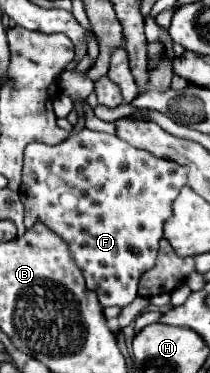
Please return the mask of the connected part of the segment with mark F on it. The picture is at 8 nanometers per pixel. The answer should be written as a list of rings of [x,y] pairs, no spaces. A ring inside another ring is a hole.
[[[83,127],[57,145],[31,143],[25,149],[25,167],[21,183],[21,201],[25,205],[25,225],[41,221],[69,243],[69,249],[83,271],[87,289],[97,291],[103,307],[125,307],[137,297],[137,283],[143,271],[155,265],[163,225],[171,219],[171,203],[181,187],[187,185],[187,167],[175,161],[155,157],[149,151],[131,147],[115,135]]]

